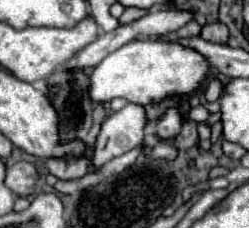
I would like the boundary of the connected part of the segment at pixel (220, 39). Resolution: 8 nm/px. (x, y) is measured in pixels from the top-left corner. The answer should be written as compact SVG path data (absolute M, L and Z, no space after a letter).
M221 22L207 24L201 30L201 38L207 40L207 42L215 42L215 44L227 44L227 40L229 40L229 28L225 24L221 24Z

